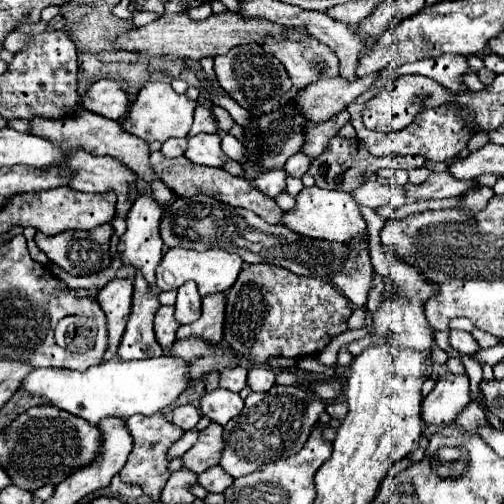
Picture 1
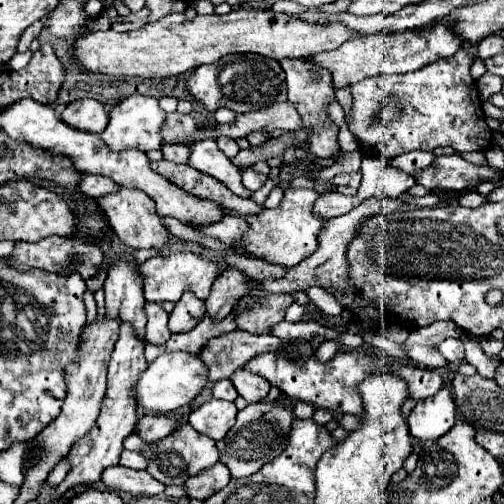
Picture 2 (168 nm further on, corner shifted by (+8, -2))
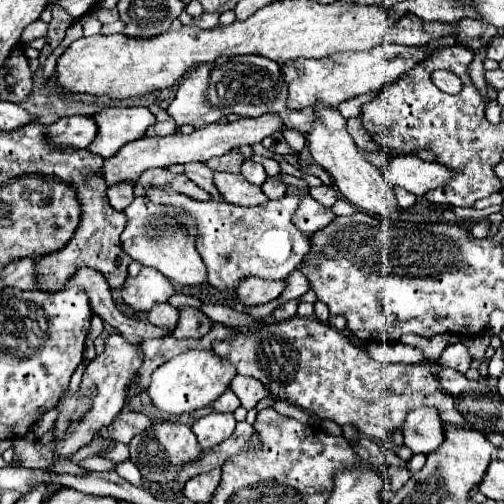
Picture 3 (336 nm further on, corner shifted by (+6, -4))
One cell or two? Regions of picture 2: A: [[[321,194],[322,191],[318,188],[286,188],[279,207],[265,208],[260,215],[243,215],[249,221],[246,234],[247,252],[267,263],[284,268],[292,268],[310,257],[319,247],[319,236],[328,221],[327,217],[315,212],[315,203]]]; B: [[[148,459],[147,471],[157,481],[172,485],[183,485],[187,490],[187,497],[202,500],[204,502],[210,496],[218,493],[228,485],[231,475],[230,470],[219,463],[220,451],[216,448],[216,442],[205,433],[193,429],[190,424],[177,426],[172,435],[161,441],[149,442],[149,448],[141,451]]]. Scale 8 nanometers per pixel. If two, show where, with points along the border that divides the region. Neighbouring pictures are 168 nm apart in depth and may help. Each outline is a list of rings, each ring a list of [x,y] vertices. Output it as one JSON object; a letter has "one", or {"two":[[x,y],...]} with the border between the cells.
{"A":"one","B":{"two":[[218,461],[209,469],[189,477],[183,484]]}}

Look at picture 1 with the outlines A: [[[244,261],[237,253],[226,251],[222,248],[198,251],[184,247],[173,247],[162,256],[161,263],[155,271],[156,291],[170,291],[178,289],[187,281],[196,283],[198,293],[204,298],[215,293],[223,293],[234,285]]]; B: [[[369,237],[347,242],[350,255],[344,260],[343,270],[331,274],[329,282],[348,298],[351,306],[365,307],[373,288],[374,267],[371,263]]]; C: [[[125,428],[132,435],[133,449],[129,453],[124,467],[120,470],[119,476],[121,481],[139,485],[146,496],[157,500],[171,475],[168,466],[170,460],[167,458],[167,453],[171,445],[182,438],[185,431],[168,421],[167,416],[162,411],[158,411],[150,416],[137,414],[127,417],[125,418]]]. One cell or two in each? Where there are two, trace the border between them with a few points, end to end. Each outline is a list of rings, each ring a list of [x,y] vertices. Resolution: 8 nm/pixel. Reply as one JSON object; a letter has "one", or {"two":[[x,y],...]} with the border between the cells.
{"A":"one","B":"one","C":"one"}

